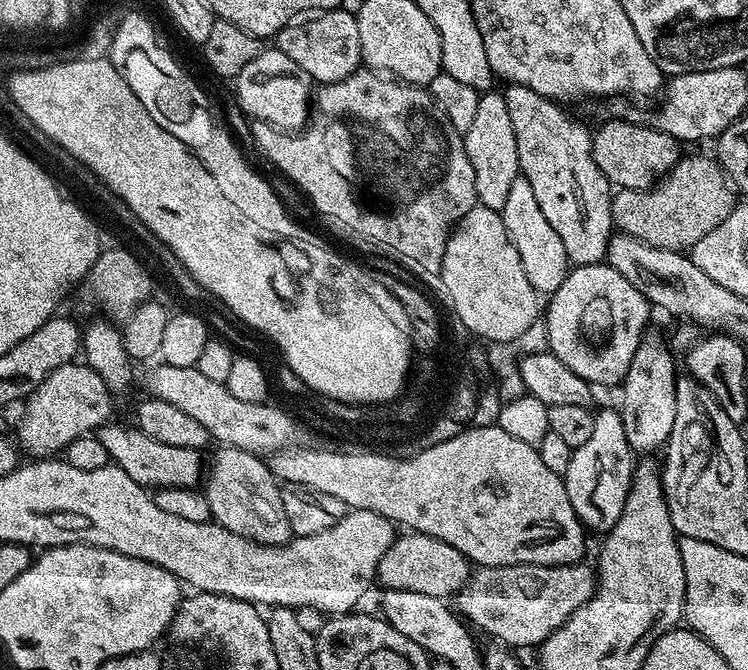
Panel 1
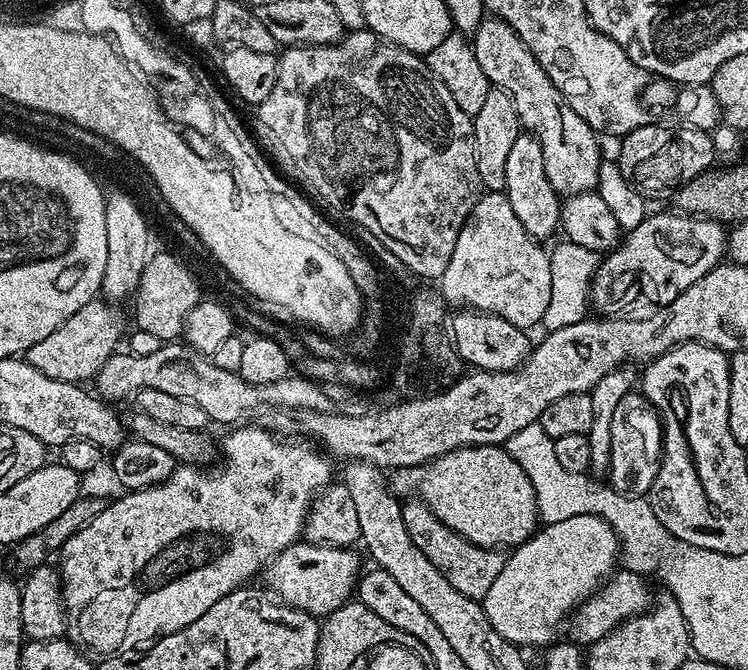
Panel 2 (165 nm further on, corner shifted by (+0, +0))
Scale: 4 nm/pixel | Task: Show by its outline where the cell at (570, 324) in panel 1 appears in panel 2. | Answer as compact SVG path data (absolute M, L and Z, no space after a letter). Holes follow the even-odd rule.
M679 210L656 212L645 215L638 226L627 229L621 243L607 253L597 263L592 279L590 304L604 318L627 318L641 320L652 315L657 308L670 306L678 294L690 290L698 278L702 278L726 256L726 228L719 220L710 220L706 216L689 216Z

